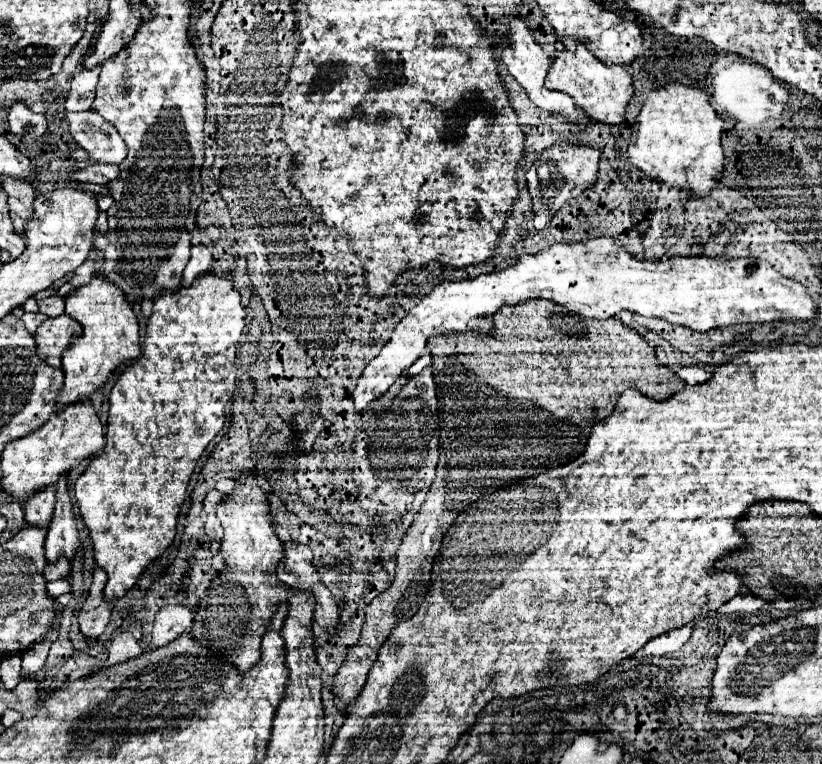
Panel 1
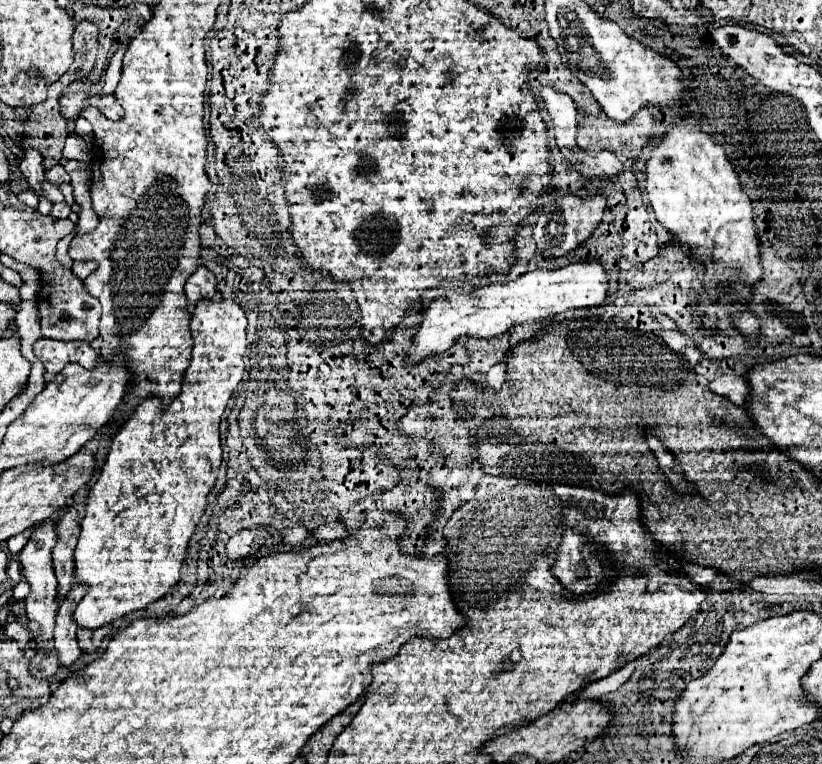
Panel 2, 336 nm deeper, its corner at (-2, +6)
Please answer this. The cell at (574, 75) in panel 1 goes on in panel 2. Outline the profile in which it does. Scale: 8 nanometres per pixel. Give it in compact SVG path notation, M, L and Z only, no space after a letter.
M642 108L638 110L630 120L626 122L614 122L612 118L604 116L604 112L600 112L598 116L592 116L592 114L586 114L586 112L578 112L578 146L582 146L584 150L600 150L600 148L606 148L606 150L614 150L622 160L626 158L638 158L638 152L644 144L650 142L650 138L654 136L652 132L652 126L654 126L654 120L652 120L652 114L648 108Z

